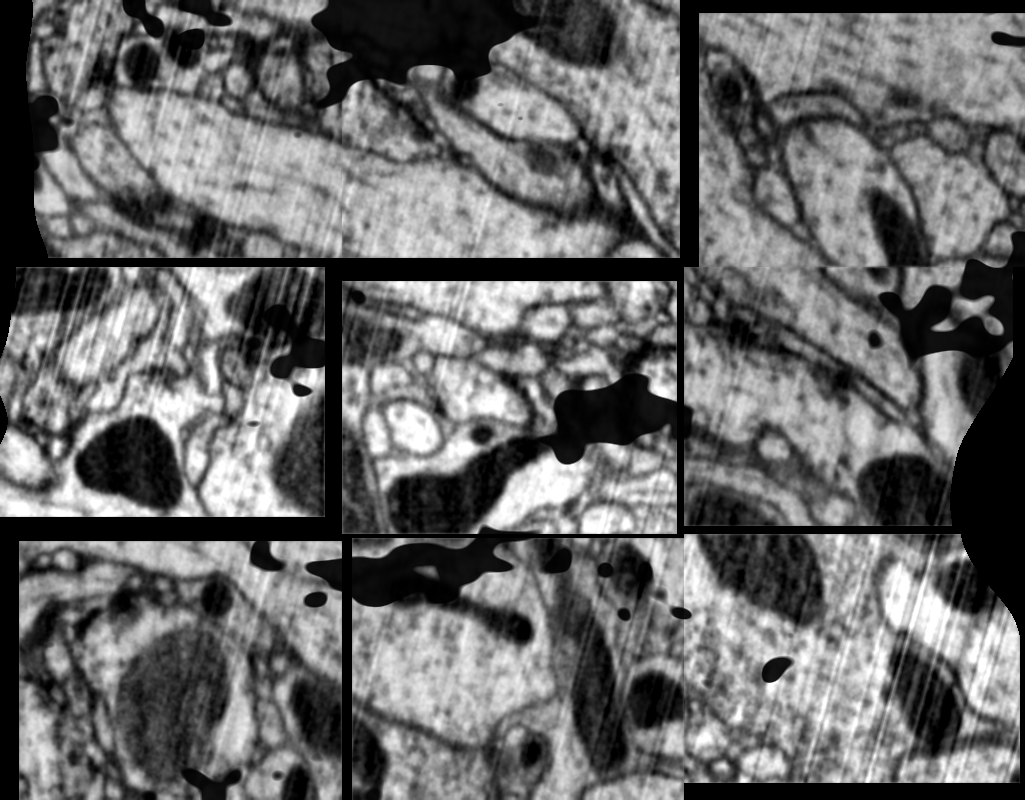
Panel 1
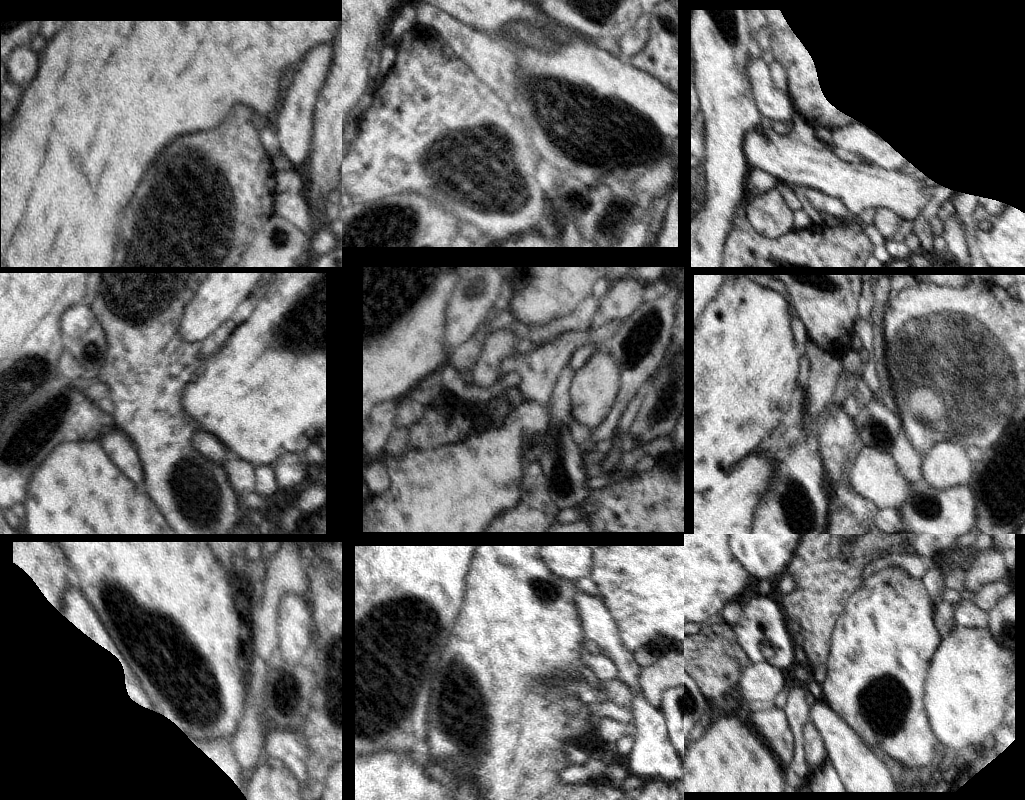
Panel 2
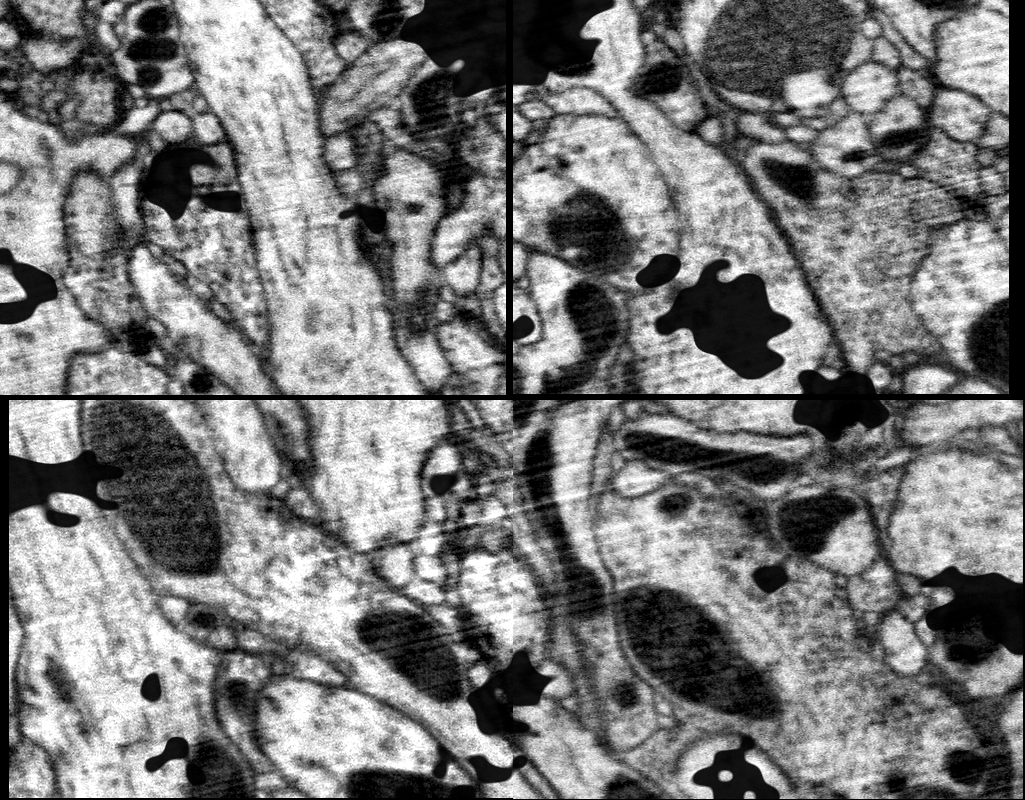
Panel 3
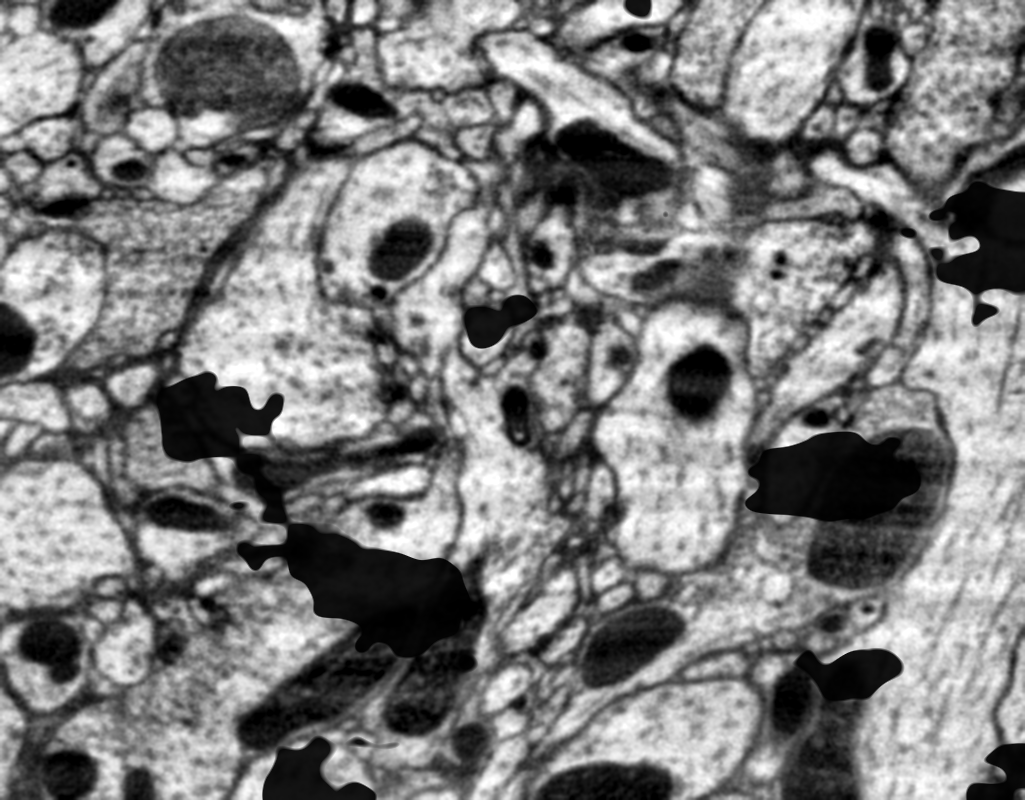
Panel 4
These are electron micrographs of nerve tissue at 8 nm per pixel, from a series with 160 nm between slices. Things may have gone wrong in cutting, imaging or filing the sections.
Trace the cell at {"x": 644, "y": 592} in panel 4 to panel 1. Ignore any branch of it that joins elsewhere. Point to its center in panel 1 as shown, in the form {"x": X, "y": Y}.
{"x": 638, "y": 292}

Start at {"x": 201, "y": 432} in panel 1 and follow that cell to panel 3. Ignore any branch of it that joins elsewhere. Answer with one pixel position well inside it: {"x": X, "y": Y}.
{"x": 576, "y": 101}

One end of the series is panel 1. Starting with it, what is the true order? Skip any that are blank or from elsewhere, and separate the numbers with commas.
1, 3, 4, 2

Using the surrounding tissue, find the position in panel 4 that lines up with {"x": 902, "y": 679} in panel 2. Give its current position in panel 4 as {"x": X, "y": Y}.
{"x": 3, "y": 300}

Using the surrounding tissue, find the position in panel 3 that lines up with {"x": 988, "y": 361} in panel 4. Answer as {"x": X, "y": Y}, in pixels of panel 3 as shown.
{"x": 35, "y": 332}

